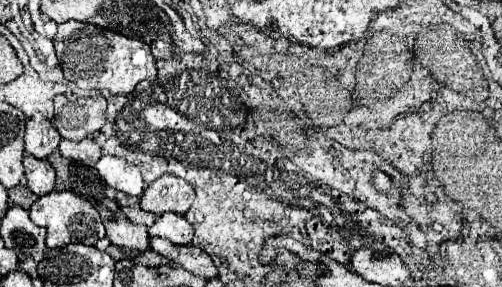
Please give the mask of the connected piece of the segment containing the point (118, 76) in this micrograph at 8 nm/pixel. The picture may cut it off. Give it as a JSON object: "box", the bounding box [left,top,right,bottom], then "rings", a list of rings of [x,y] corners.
{"box":[54,20,156,94],"rings":[[[76,20],[58,24],[54,48],[66,80],[72,80],[78,88],[108,90],[110,94],[130,94],[138,82],[156,80],[156,60],[150,52],[150,46],[106,28]]]}

